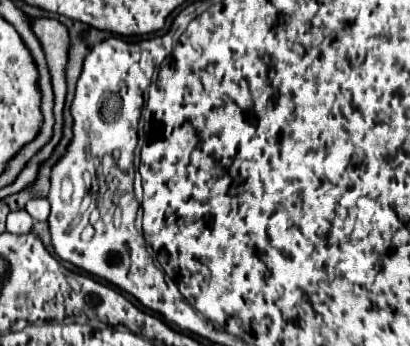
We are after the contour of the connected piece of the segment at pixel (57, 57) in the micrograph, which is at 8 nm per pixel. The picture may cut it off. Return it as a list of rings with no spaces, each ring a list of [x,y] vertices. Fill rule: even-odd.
[[[51,18],[33,20],[33,32],[41,40],[41,46],[47,56],[47,64],[51,70],[55,100],[65,100],[67,96],[67,54],[69,54],[69,32],[67,28]]]

